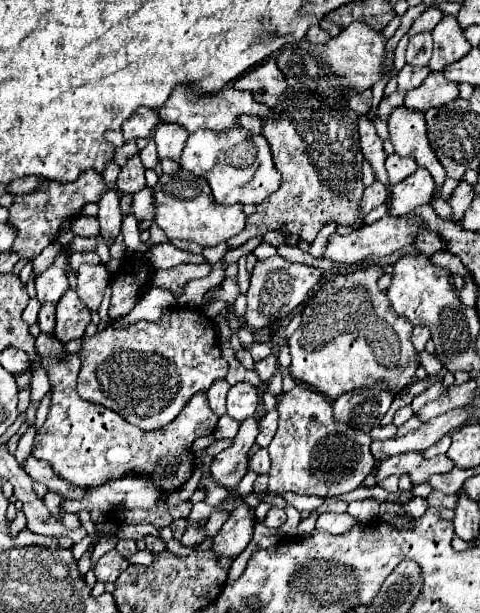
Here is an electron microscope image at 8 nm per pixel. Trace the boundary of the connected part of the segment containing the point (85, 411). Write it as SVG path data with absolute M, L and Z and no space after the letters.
M71 354L67 358L41 358L41 366L49 374L51 382L51 410L43 428L35 434L33 456L47 460L53 472L79 488L103 486L105 482L125 478L129 474L151 476L153 472L191 472L195 470L195 460L191 456L193 440L213 434L217 426L217 416L207 404L207 396L199 394L191 398L191 404L167 424L155 432L139 430L127 424L119 414L99 408L99 404L87 404L77 394L77 372L79 356Z

